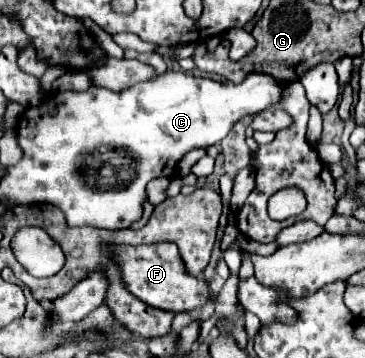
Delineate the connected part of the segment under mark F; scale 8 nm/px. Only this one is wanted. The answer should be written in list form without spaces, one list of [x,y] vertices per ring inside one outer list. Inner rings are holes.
[[[164,242],[152,246],[116,246],[110,250],[122,268],[128,290],[146,304],[152,304],[154,308],[164,308],[168,312],[186,312],[210,302],[208,282],[186,272],[176,244]]]

